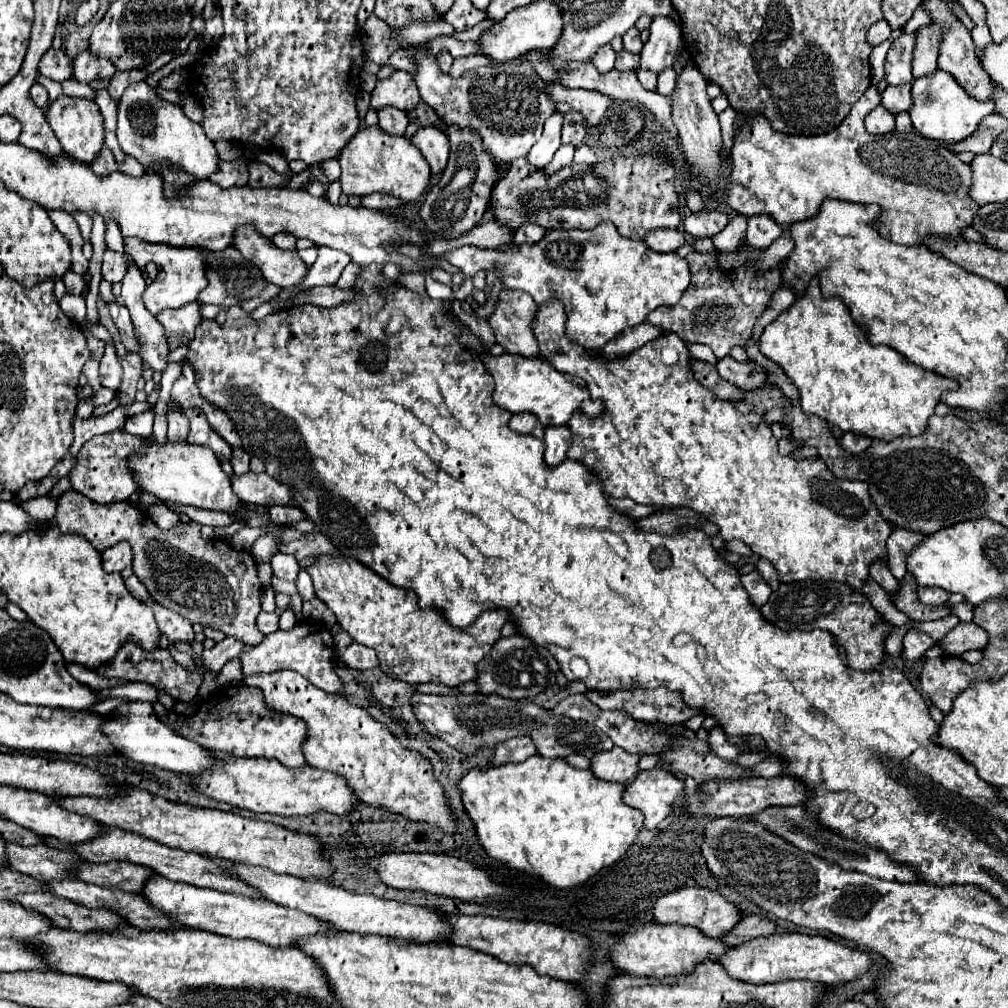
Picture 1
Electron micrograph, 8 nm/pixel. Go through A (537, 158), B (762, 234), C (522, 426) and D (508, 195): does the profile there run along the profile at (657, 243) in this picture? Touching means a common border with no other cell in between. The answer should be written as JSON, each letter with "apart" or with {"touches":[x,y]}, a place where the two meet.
{"A":"apart","B":"apart","C":"apart","D":{"touches":[658,228]}}

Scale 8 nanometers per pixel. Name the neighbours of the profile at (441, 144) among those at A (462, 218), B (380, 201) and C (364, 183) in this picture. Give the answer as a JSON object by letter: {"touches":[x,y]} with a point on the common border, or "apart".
{"A":{"touches":[447,139]},"B":"apart","C":{"touches":[421,155]}}

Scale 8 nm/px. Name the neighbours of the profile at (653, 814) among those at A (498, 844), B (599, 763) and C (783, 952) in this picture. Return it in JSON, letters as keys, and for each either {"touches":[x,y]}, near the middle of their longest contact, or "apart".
{"A":{"touches":[632,807]},"B":{"touches":[633,778]},"C":"apart"}

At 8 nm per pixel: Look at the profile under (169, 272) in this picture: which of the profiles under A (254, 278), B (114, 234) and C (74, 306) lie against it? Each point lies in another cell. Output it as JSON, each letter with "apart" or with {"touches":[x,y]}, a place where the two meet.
{"A":{"touches":[204,274]},"B":{"touches":[123,245]},"C":"apart"}

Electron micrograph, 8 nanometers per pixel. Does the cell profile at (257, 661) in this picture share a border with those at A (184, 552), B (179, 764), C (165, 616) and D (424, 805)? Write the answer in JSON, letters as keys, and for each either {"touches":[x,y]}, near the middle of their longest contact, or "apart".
{"A":{"touches":[258,643]},"B":"apart","C":"apart","D":{"touches":[301,675]}}

